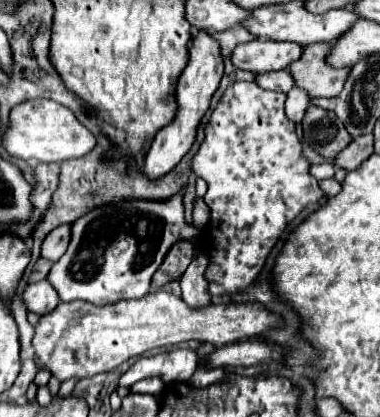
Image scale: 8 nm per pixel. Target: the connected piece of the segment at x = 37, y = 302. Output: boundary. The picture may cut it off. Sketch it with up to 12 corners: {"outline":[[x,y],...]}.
{"outline":[[48,281],[28,285],[22,299],[28,311],[46,315],[60,305]]}

